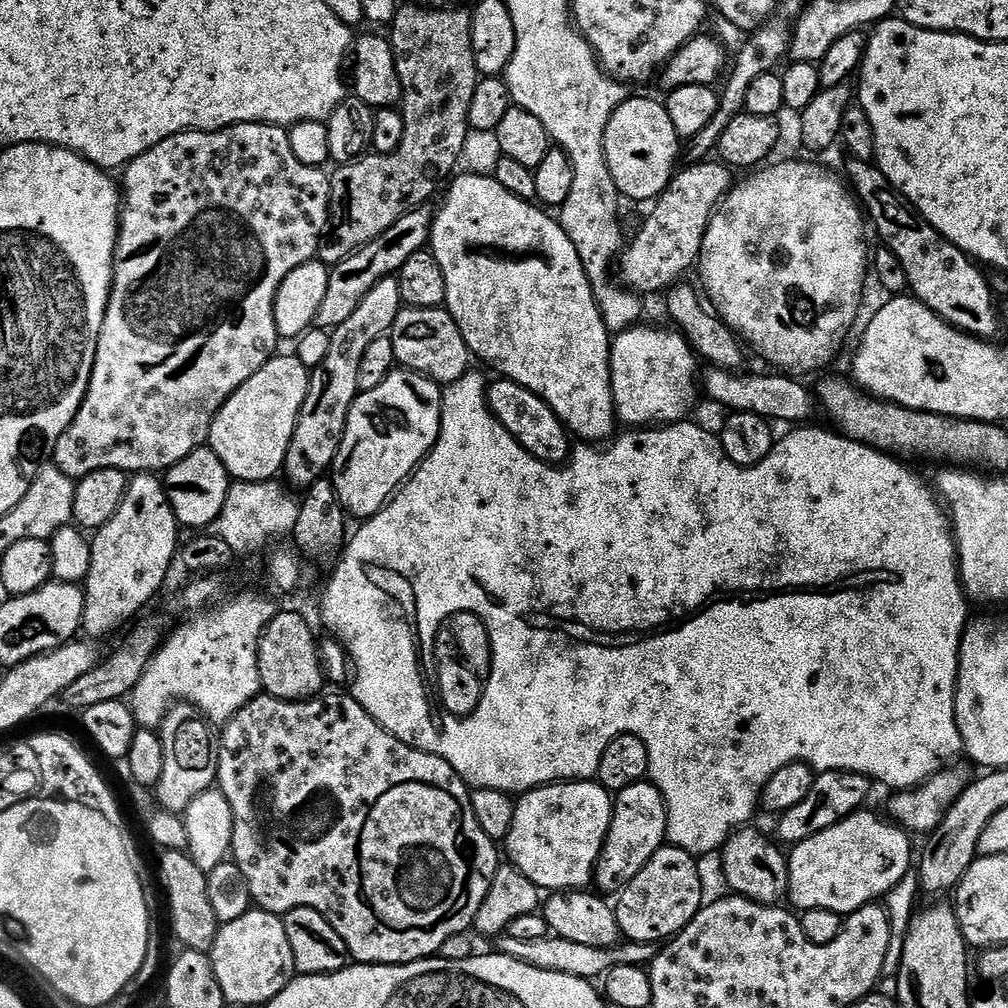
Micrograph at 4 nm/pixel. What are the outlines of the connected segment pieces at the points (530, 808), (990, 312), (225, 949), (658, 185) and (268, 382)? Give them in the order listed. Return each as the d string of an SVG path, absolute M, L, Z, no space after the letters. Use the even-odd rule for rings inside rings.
M595 779L573 780L558 784L546 784L543 788L533 788L523 793L515 801L514 822L506 841L506 856L511 865L521 872L538 889L553 892L575 892L584 890L593 883L596 875L596 863L608 838L612 810L613 793L604 788Z
M849 159L847 163L847 183L862 205L871 227L872 224L876 227L879 243L898 254L898 262L902 262L906 270L911 295L959 332L966 332L985 342L991 341L992 335L1000 328L1000 316L996 313L997 297L990 280L988 284L987 278L979 272L981 269L962 249L955 248L941 232L925 222L911 203L892 187L879 167L866 160Z
M249 910L234 922L220 924L210 959L218 986L229 1005L267 1005L297 975L286 926L274 912Z
M633 95L614 110L610 122L604 135L604 145L606 146L606 162L608 169L617 184L617 190L621 197L627 200L650 200L655 201L667 190L672 183L673 176L678 171L676 159L680 156L682 141L680 135L674 130L674 122L670 122L670 114L663 103L656 100L647 100L644 96Z
M277 354L216 409L208 428L207 447L230 470L236 468L246 482L276 480L283 469L294 430L300 421L308 389L310 369L294 354ZM264 464L264 468L262 465Z

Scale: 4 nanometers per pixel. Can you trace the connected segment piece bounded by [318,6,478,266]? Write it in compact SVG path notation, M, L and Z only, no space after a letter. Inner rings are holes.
M400 6L390 25L390 32L392 32L392 36L390 35L392 53L400 79L406 130L400 148L390 155L365 154L347 166L337 167L336 173L334 171L331 173L330 212L334 217L334 227L331 229L330 236L336 240L330 241L329 244L321 243L318 248L319 259L329 266L338 265L348 256L355 255L360 248L364 248L383 232L390 230L408 212L425 207L429 203L428 199L435 194L436 187L440 183L443 185L457 171L459 154L470 131L468 127L470 102L474 98L474 90L478 83L472 49L471 15L458 8Z

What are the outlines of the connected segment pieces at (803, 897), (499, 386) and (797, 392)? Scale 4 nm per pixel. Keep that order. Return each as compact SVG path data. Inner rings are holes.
M868 811L856 812L846 817L841 824L830 826L830 830L822 830L791 849L788 856L788 896L797 904L797 909L830 910L837 912L839 916L847 917L848 912L859 913L868 904L887 897L893 888L904 883L909 875L908 867L911 864L913 867L914 864L913 837L891 819L883 820Z
M496 378L496 381L487 385L488 408L492 411L496 421L512 435L515 440L520 441L521 446L528 451L531 456L538 458L543 464L560 466L569 459L570 456L570 433L565 428L559 416L556 415L545 400L538 398L530 390L526 390L518 382Z
M713 367L710 372L702 376L702 388L708 391L712 400L717 400L722 407L732 412L753 412L763 416L769 422L785 420L788 426L800 426L812 416L812 411L817 411L818 400L799 384L799 379L788 374L772 374L776 376L744 376L735 371L724 371Z

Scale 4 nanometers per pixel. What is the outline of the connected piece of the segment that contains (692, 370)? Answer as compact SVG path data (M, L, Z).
M644 327L627 328L611 341L616 418L632 430L687 421L688 411L696 404L696 388L698 392L698 356L687 337L676 330L659 332L656 328Z

